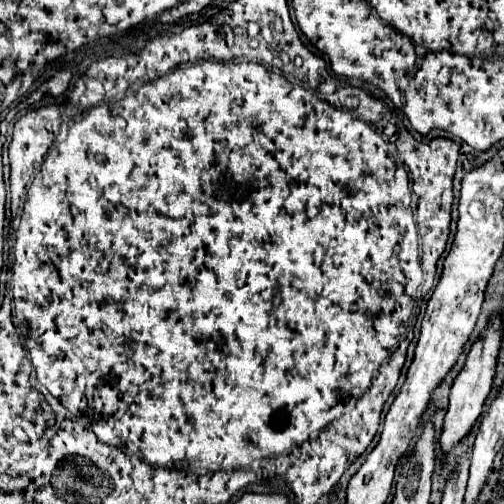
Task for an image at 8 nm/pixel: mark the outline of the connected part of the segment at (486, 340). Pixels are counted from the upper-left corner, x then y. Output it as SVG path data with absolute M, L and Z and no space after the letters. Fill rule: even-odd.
M494 317L488 325L488 329L482 333L482 337L472 345L466 365L464 369L458 373L458 377L454 379L452 391L450 391L450 405L448 405L448 413L444 417L444 425L442 425L442 433L440 433L440 447L442 447L442 457L446 457L466 435L470 435L472 427L476 425L484 401L490 393L492 387L492 377L494 377L494 369L496 369L496 357L498 357L498 347L502 341L502 323L498 317Z

